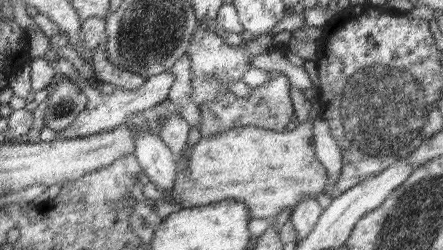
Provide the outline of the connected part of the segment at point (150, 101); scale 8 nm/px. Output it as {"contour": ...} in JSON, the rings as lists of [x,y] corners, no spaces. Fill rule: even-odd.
{"contour":[[[56,53],[52,66],[54,67],[57,76],[66,76],[69,78],[87,97],[87,106],[78,114],[78,117],[74,120],[74,123],[64,129],[64,131],[58,132],[58,137],[81,137],[92,134],[98,134],[98,132],[108,132],[114,128],[121,126],[128,115],[134,115],[134,113],[142,113],[146,110],[152,110],[152,108],[160,105],[164,100],[168,99],[168,94],[172,84],[174,84],[174,76],[170,72],[161,73],[154,77],[145,78],[144,84],[137,90],[121,91],[116,90],[112,94],[102,95],[98,89],[95,88],[93,81],[85,80],[80,77],[80,73],[74,64],[66,62],[62,56],[58,56]]]}

